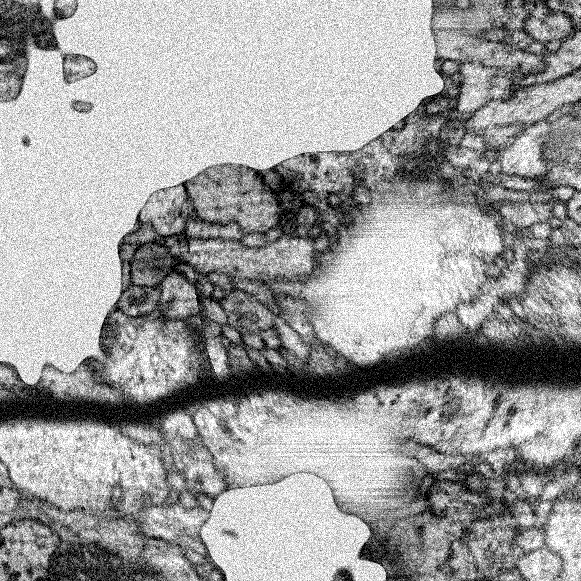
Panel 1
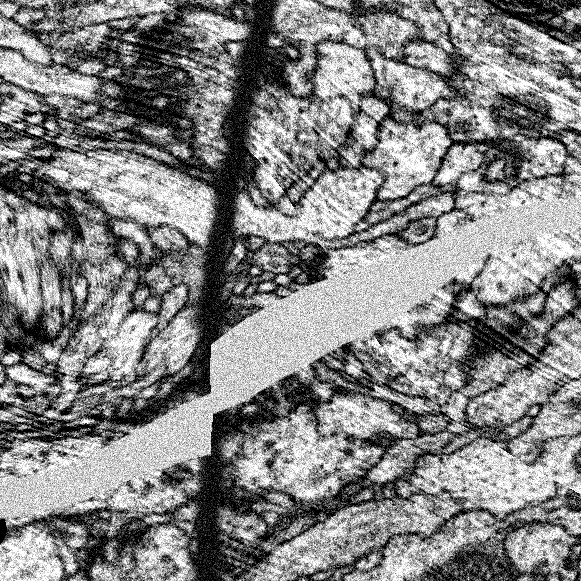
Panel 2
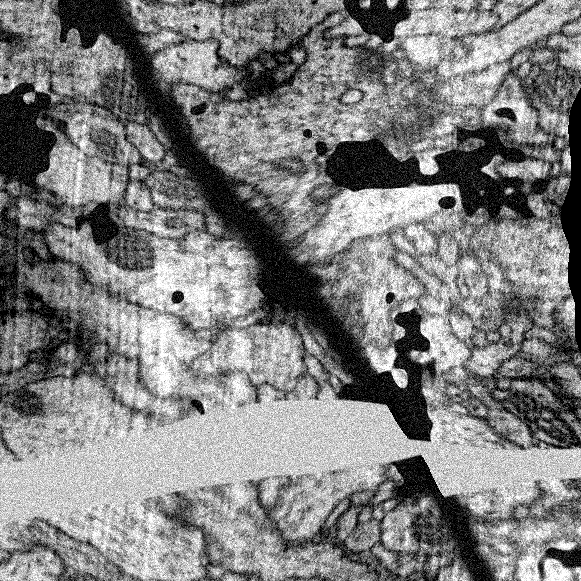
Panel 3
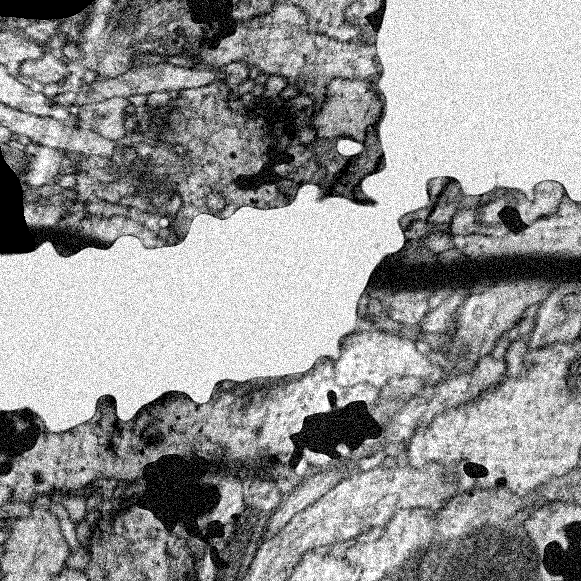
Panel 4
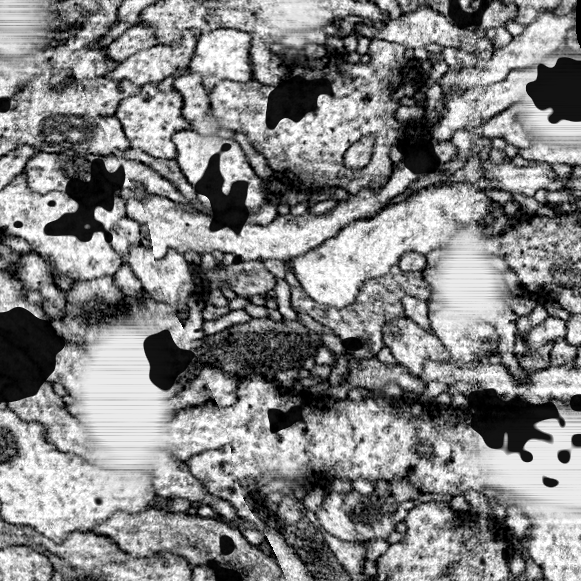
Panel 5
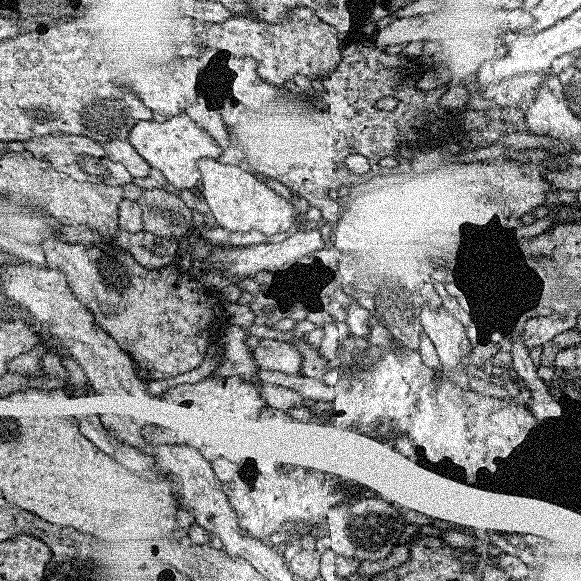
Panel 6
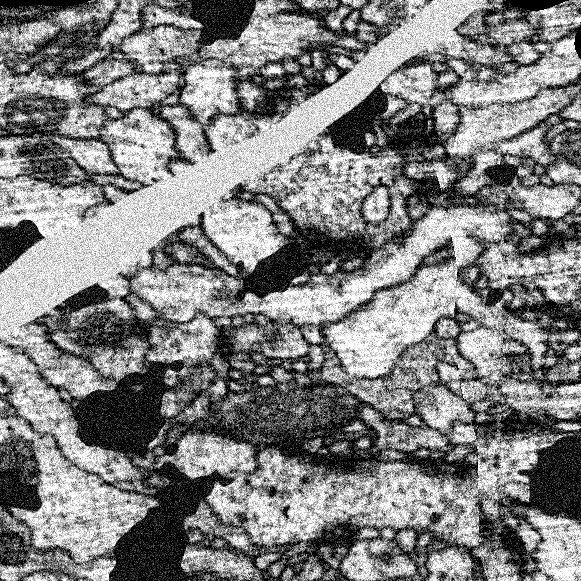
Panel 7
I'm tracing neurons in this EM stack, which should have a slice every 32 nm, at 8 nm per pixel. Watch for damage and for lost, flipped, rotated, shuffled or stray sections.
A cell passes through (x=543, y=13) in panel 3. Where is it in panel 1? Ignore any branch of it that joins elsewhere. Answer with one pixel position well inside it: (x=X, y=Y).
(x=537, y=105)

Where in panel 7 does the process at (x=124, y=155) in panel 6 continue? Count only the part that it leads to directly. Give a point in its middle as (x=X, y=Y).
(x=90, y=154)

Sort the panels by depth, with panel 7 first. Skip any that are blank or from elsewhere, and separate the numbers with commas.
7, 5, 2, 4, 1, 6, 3

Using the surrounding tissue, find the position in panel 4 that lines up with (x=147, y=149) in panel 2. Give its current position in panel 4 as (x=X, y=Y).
(x=150, y=219)

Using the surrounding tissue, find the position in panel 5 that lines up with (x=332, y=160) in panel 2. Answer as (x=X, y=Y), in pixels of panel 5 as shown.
(x=226, y=130)

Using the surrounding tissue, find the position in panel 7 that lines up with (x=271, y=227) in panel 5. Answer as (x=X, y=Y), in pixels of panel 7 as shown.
(x=305, y=289)

